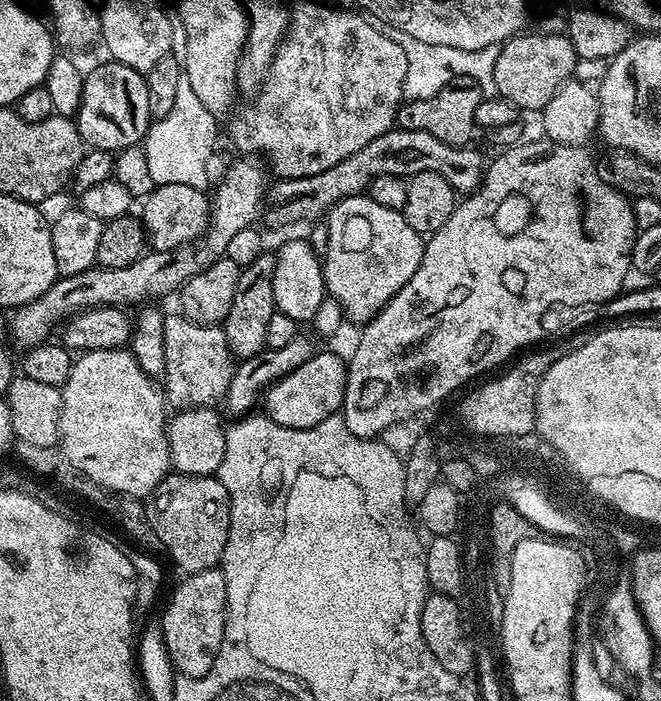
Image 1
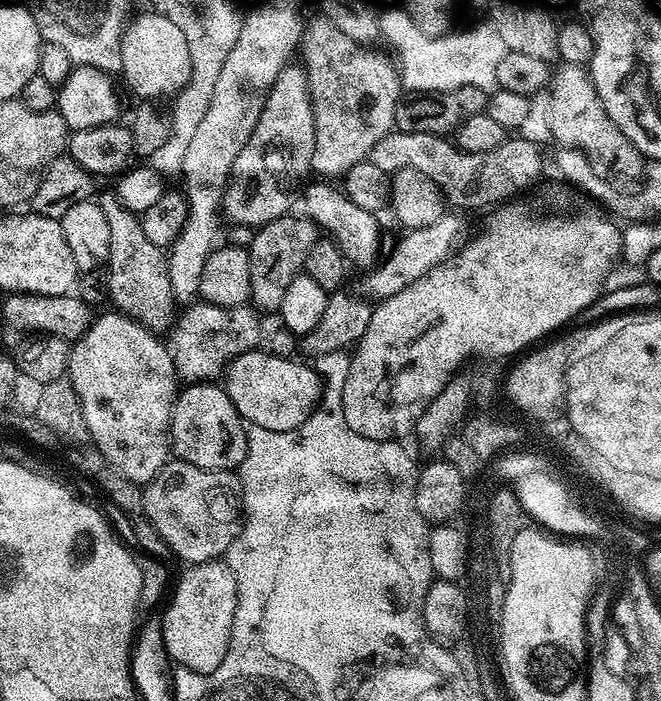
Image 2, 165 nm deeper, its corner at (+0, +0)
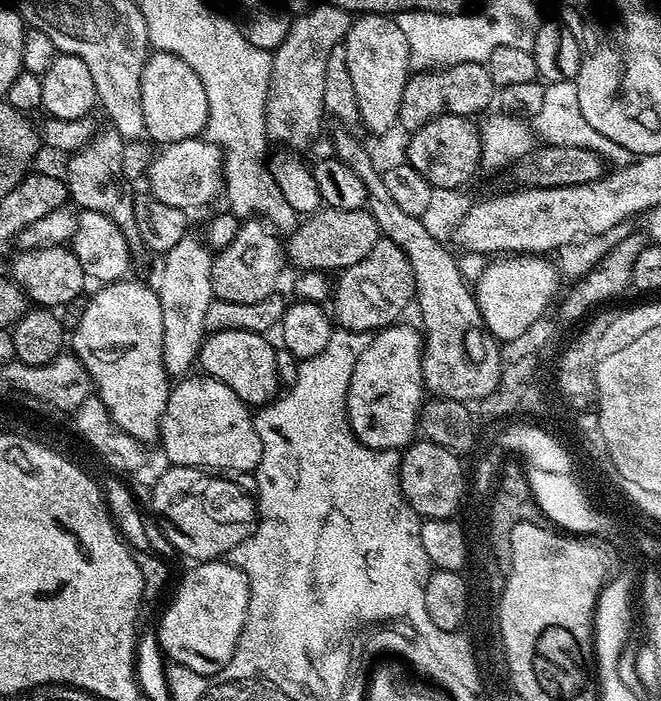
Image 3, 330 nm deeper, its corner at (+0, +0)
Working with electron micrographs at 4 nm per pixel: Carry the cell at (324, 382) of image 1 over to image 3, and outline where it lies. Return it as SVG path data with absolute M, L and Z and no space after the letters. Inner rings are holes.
M222 330L205 335L200 346L199 367L204 367L201 368L203 375L213 376L218 382L230 386L244 404L263 406L277 399L282 388L275 370L276 348L268 339L267 335L250 330Z

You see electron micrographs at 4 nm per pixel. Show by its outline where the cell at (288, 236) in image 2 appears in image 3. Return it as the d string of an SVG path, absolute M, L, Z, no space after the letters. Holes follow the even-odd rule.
M325 207L301 221L287 238L289 240L284 244L285 257L296 269L341 272L356 265L373 249L380 239L380 231L367 209L348 211Z

